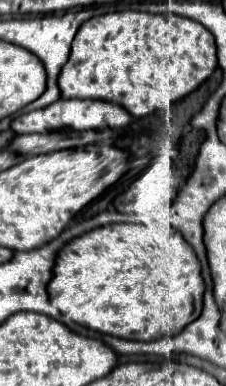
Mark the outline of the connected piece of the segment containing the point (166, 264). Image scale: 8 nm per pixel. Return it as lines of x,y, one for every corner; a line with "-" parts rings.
129,223
97,227
69,241
57,253
53,277
47,283
51,303
71,321
99,333
135,341
153,341
163,335
177,335
197,317
197,313
201,313
203,291
205,285
199,261
177,229
173,233
153,233
143,225

